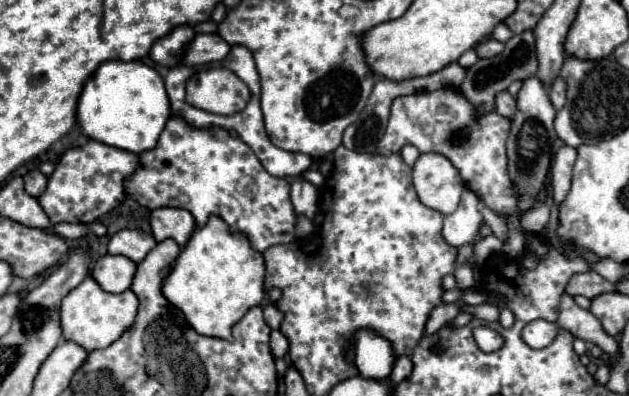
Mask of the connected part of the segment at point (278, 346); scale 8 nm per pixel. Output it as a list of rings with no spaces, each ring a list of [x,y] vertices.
[[[272,331],[270,333],[270,347],[272,347],[272,355],[274,357],[284,357],[288,353],[288,339],[280,333],[280,331]]]

